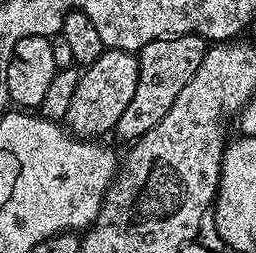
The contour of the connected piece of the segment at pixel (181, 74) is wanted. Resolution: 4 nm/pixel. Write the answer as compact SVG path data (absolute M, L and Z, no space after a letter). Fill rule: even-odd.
M172 35L168 39L148 41L148 45L137 52L136 94L128 104L128 109L124 109L113 134L126 139L125 141L133 141L148 133L148 129L152 129L152 125L156 125L160 117L164 117L164 113L172 109L176 97L180 97L180 89L184 89L184 85L192 81L192 73L200 69L200 61L204 61L207 46L207 40L201 35Z

